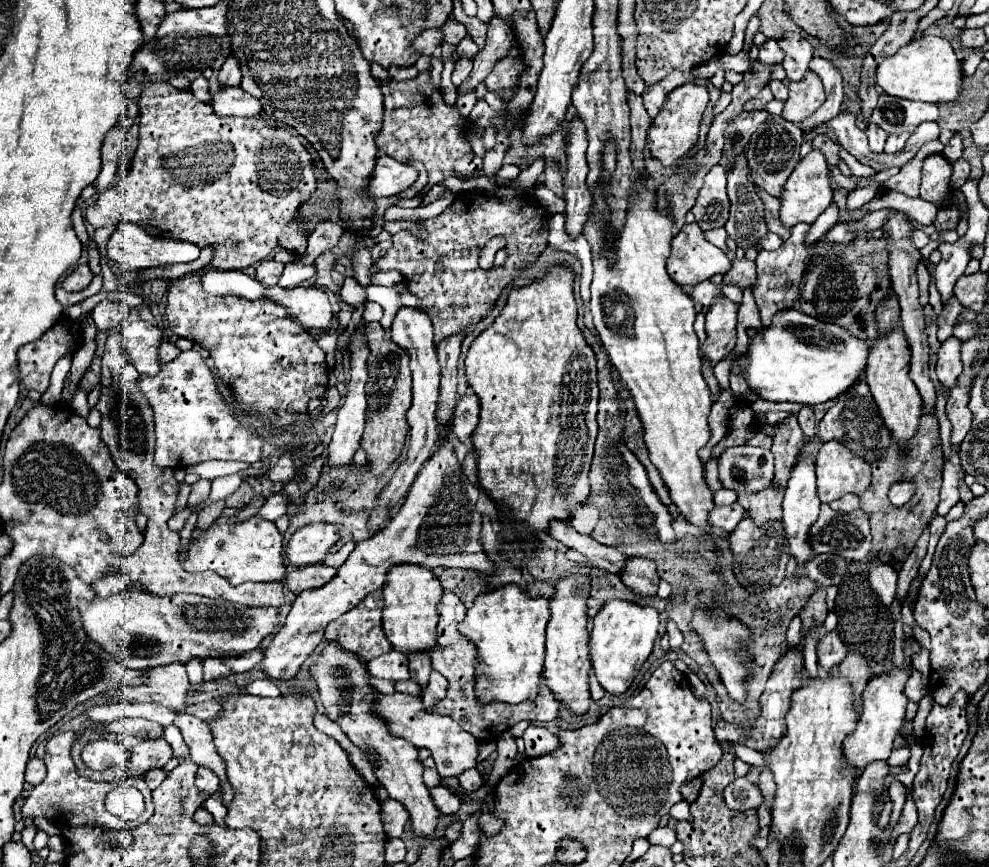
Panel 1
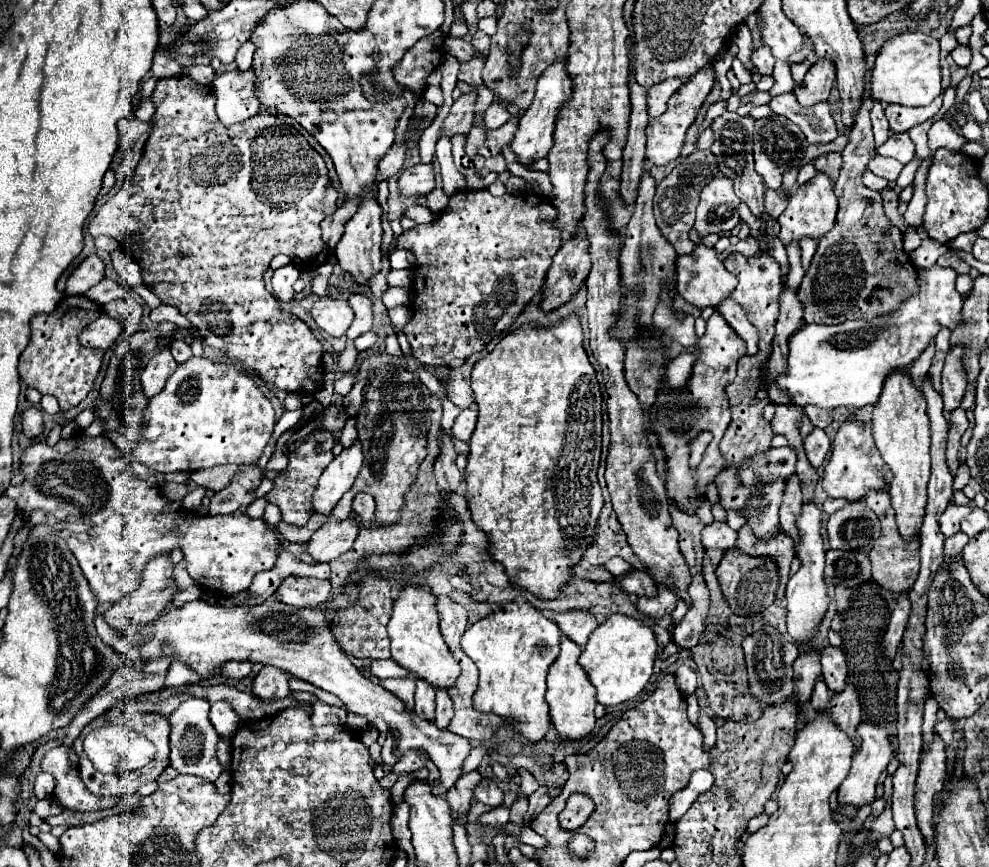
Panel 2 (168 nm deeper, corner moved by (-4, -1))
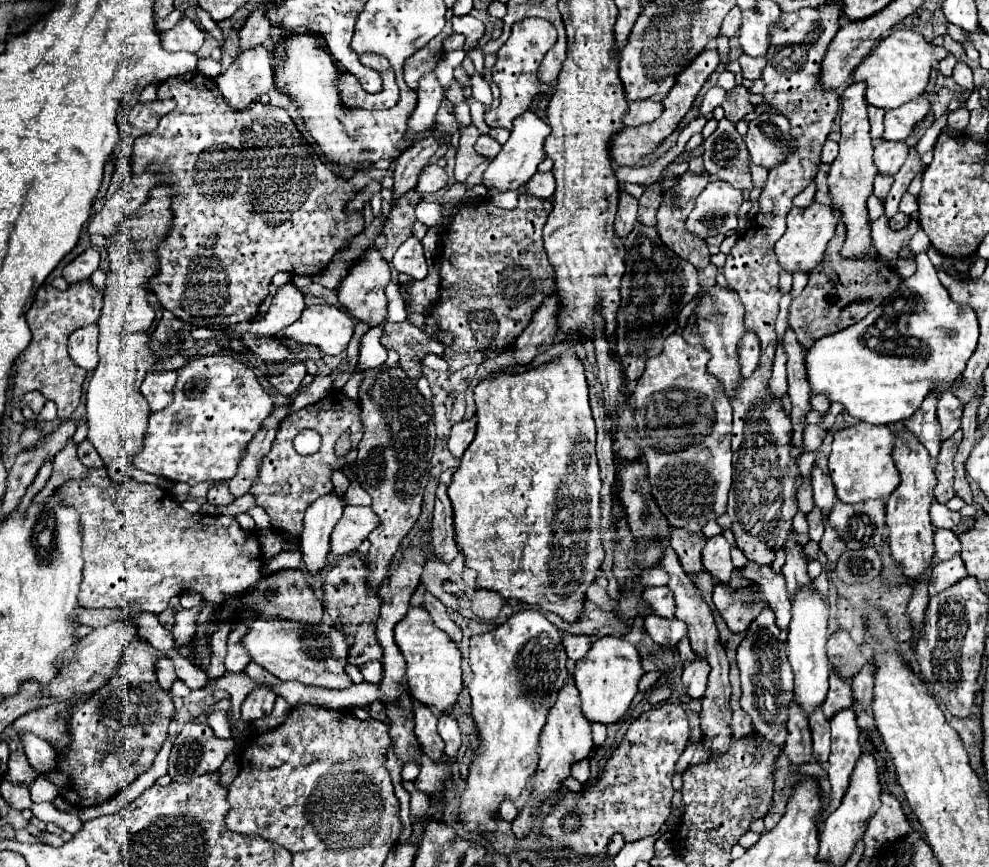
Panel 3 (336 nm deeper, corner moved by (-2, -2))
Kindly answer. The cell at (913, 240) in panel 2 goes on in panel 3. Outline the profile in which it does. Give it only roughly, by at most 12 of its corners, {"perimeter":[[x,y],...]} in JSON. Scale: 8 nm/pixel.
{"perimeter":[[899,258],[896,273],[907,279],[916,272],[916,263]]}

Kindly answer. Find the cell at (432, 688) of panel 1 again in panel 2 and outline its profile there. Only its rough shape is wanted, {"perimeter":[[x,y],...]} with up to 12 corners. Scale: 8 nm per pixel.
{"perimeter":[[436,691],[436,727],[448,729],[454,709],[448,691]]}

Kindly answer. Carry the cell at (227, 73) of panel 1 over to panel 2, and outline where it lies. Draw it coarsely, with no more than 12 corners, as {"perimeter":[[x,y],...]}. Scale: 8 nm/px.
{"perimeter":[[246,41],[236,53],[238,69],[252,65],[254,45]]}

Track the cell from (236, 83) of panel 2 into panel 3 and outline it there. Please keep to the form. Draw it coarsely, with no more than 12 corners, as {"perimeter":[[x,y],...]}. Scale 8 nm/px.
{"perimeter":[[264,46],[238,50],[214,78],[226,104],[246,110],[274,86]]}

